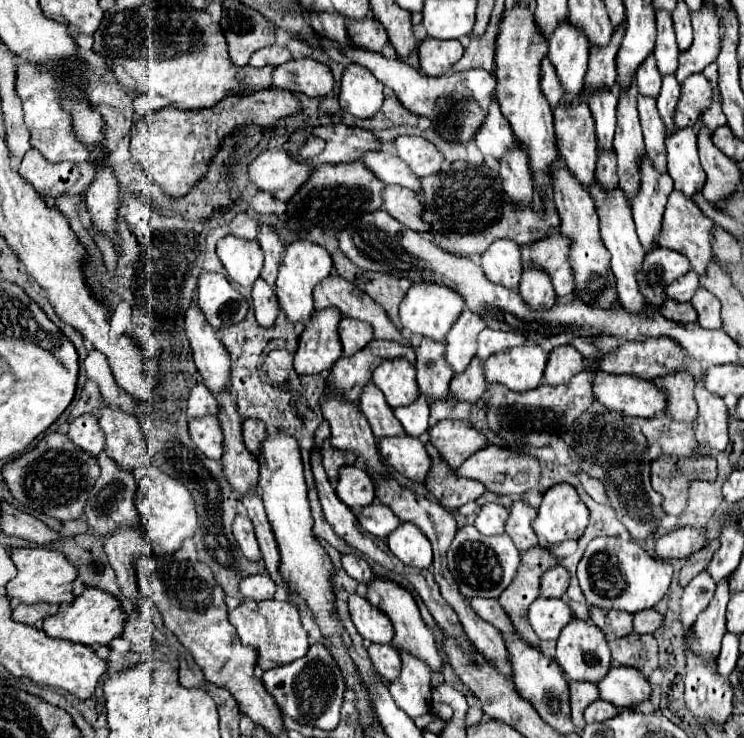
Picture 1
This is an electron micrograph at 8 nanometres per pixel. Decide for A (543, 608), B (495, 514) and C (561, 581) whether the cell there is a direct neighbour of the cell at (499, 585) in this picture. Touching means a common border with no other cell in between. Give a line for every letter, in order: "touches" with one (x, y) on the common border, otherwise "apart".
A: apart
B: touches (482, 533)
C: apart

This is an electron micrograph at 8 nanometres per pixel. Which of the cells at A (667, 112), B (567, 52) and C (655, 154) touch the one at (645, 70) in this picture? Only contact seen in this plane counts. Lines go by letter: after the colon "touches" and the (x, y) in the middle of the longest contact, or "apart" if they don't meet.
A: touches (660, 88)
B: apart
C: touches (647, 96)

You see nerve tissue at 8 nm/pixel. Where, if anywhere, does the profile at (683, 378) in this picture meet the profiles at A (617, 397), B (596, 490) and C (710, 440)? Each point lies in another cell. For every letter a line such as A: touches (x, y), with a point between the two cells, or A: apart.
A: touches (663, 393)
B: apart
C: touches (696, 403)

